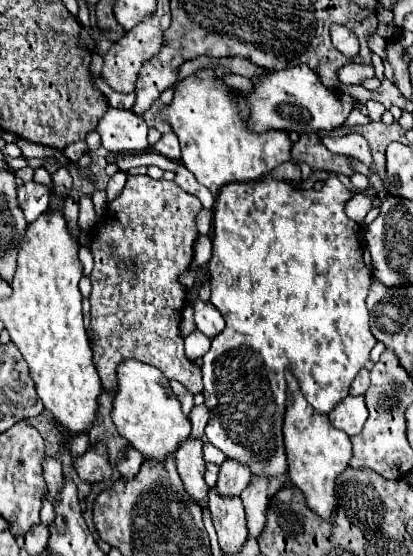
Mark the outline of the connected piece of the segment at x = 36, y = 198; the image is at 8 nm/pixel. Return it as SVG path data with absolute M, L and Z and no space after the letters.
M30 181L18 187L18 205L28 223L36 221L48 209L48 203L50 203L50 191L46 185Z

